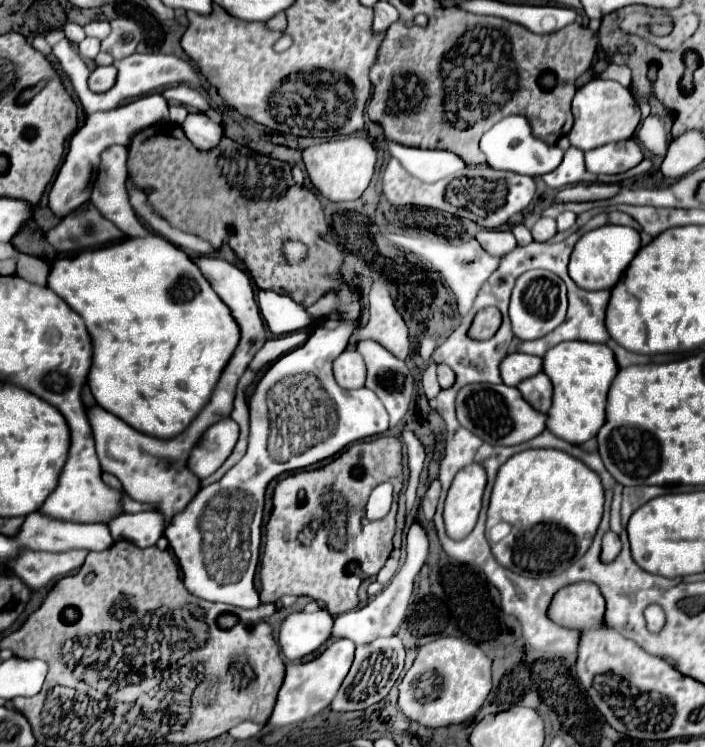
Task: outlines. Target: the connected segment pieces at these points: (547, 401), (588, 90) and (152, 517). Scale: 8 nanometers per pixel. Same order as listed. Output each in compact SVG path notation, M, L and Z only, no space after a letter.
M544 372L520 382L518 390L522 392L524 400L528 400L528 404L532 404L536 410L540 410L540 412L550 410L550 406L552 406L552 382Z
M590 80L576 92L572 100L572 116L574 116L574 126L568 134L568 140L574 148L586 152L604 146L608 142L630 138L640 122L640 108L632 98L630 90L624 88L622 84L612 80Z
M154 510L138 512L138 514L122 512L120 516L110 518L106 526L114 540L128 540L138 548L154 546L164 532L164 520Z

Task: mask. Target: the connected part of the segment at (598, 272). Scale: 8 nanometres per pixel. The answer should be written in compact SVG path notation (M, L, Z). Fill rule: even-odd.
M606 224L586 232L574 246L570 256L570 278L584 290L612 288L640 250L640 234L628 226Z

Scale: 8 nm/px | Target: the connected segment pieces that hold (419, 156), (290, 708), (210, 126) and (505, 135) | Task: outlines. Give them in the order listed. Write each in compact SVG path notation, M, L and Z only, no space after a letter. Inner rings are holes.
M388 140L388 150L400 164L416 178L424 182L436 182L446 176L454 176L466 168L466 164L448 150L426 150L426 148L408 148Z
M334 640L316 660L300 662L300 664L288 664L286 666L286 678L278 692L278 702L274 706L274 712L268 720L268 724L274 726L286 726L294 722L302 722L306 718L316 716L320 710L330 706L332 698L336 696L342 680L346 678L350 664L354 660L354 642L352 640Z
M190 112L186 120L180 124L186 138L200 150L212 150L218 146L218 142L224 136L224 128L216 122L212 122L202 112Z
M508 116L494 124L480 140L480 148L488 158L488 164L494 170L510 170L516 174L528 174L528 176L542 176L546 172L552 172L562 162L564 152L554 144L544 144L542 140L536 140L532 136L530 124L522 116Z

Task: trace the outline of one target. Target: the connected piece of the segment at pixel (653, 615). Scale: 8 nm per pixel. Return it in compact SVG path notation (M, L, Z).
M652 604L652 606L648 606L646 608L646 622L648 622L648 630L650 632L660 632L662 630L662 626L664 626L664 622L666 622L666 616L664 616L664 610L660 608L660 606L656 606L656 604Z

